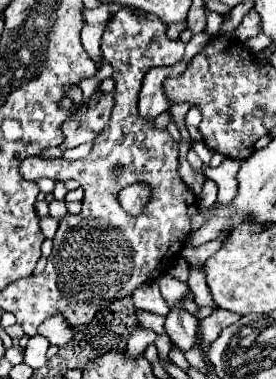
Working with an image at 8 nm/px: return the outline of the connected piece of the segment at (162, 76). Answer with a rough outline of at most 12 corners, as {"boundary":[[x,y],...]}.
{"boundary":[[184,62],[152,68],[144,76],[138,110],[156,118],[170,108],[162,82]]}

